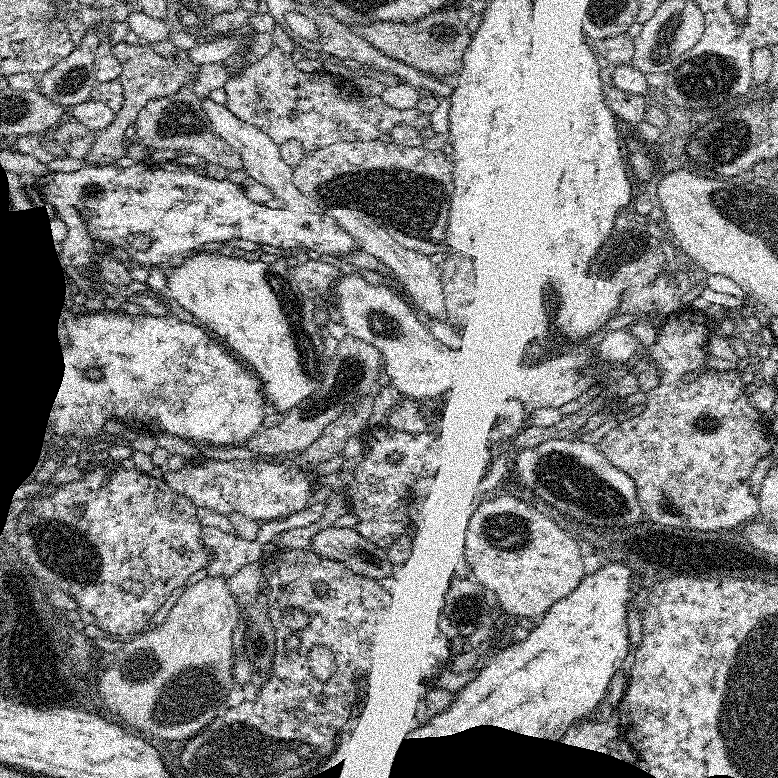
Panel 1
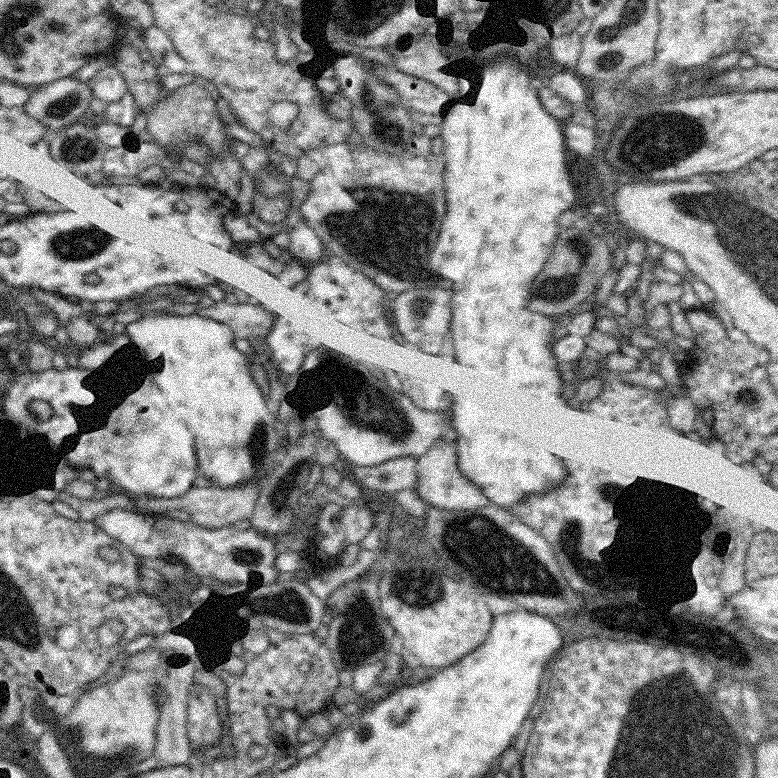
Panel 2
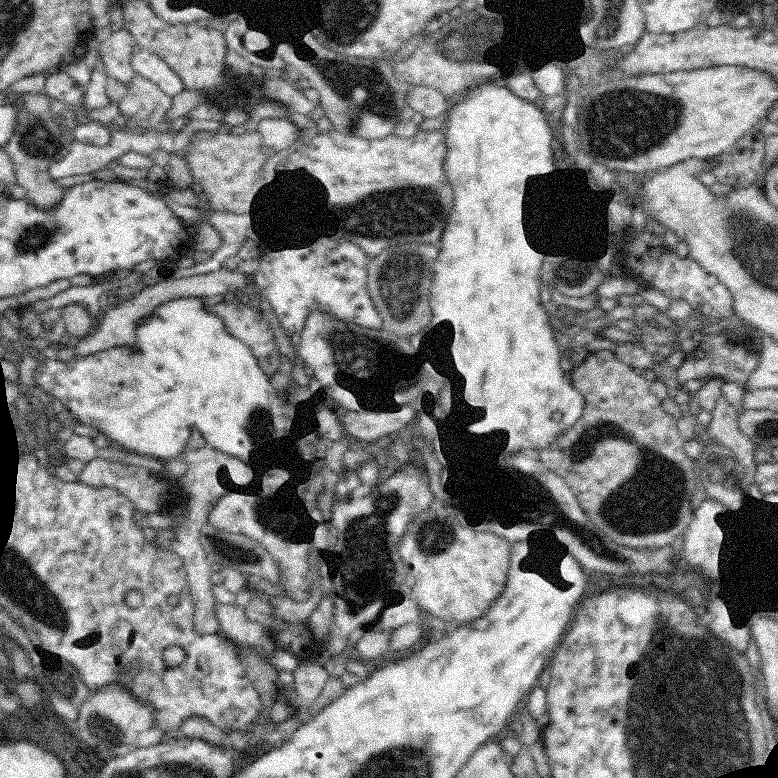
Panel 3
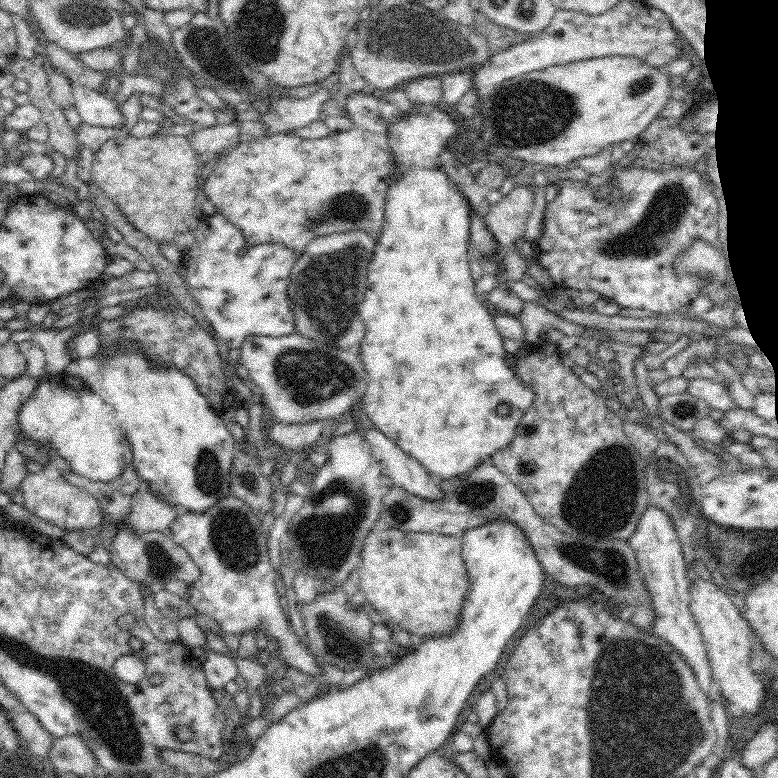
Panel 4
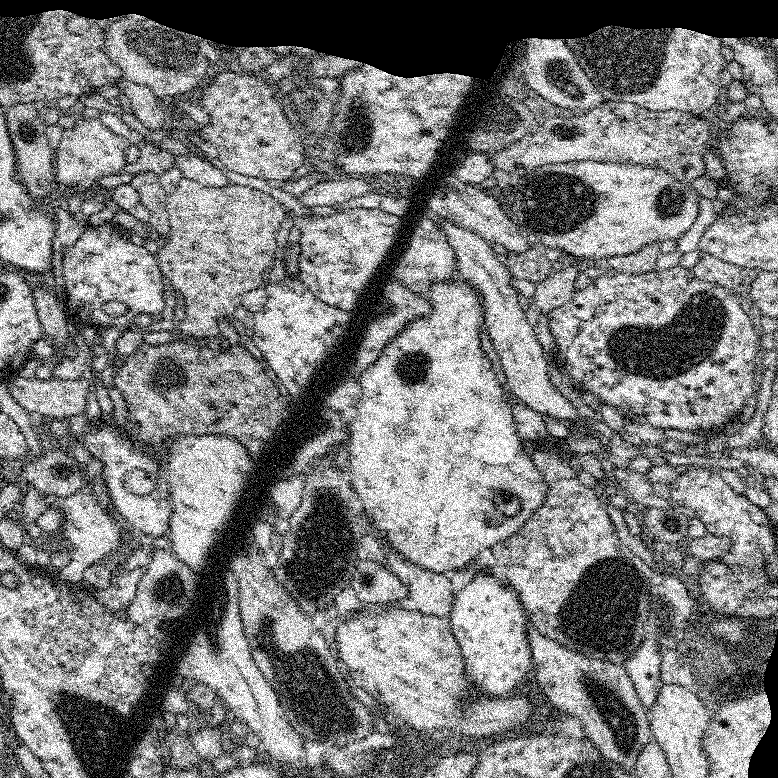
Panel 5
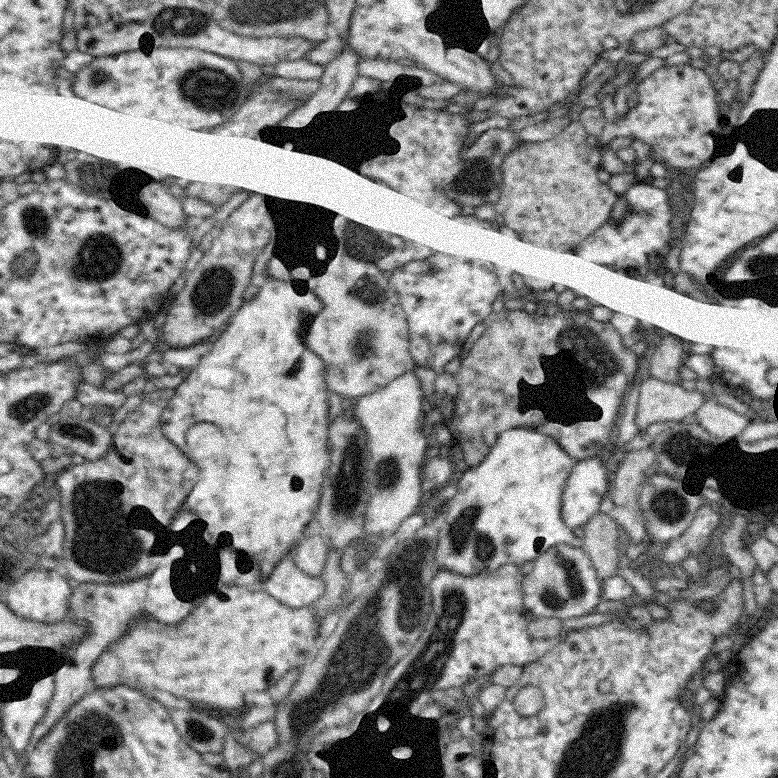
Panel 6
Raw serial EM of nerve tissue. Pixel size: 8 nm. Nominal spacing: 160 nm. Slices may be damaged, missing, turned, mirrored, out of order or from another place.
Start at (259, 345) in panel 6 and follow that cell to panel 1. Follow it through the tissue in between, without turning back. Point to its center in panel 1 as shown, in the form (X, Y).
(565, 176)

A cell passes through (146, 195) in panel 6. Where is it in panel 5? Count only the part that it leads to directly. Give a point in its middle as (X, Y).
(558, 290)

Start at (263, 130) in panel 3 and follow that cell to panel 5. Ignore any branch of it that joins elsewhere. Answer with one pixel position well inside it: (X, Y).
(327, 195)

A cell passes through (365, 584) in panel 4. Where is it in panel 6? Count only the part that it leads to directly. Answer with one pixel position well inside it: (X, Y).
(236, 642)

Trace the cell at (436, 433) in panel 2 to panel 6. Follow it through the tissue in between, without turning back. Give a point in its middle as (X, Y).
(392, 419)

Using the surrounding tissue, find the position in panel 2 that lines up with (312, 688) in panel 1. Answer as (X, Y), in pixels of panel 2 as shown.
(246, 735)

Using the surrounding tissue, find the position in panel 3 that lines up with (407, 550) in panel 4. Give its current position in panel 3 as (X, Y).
(462, 551)

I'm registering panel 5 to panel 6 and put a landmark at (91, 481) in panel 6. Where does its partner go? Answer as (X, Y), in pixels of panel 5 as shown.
(625, 571)

